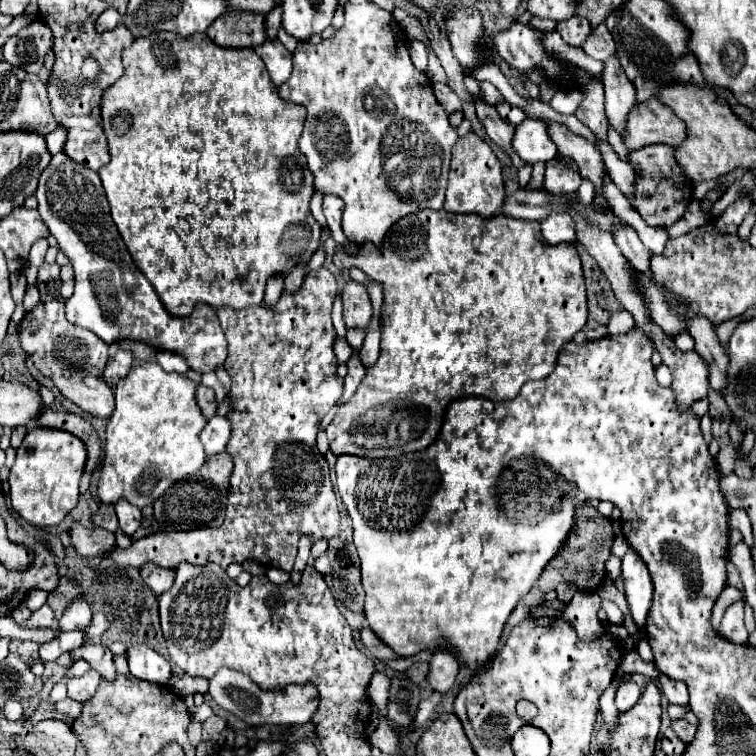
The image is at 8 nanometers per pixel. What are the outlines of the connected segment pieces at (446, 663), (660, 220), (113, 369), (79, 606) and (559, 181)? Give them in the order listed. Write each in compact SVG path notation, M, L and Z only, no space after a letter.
M437 651L431 659L431 671L429 671L429 683L433 689L445 693L453 687L455 677L461 669L461 663L457 663L457 655L451 651Z
M649 145L629 153L629 161L637 173L637 193L633 207L641 213L647 225L669 227L683 217L687 205L693 201L693 185L687 183L681 165L675 159L675 147L669 145Z
M119 349L113 357L109 357L107 367L105 367L105 371L103 371L103 377L105 377L105 381L109 383L109 387L115 387L117 381L119 381L121 377L125 377L131 367L133 367L133 353Z
M75 599L71 603L71 607L67 607L67 611L63 613L59 625L61 625L61 631L83 631L91 625L93 621L93 613L87 605L85 599Z
M557 155L555 159L547 161L543 187L549 193L555 193L555 195L573 195L573 193L577 193L581 181L583 179L577 173L577 165L571 159Z

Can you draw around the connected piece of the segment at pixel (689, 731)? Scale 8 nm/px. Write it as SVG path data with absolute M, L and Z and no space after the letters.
M675 719L675 721L671 721L671 729L675 731L675 735L677 735L683 743L689 743L689 741L693 739L697 727L691 725L691 723L685 721L685 719Z

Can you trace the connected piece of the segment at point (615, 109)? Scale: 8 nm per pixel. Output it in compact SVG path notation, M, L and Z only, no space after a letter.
M617 57L605 61L601 79L605 85L605 111L609 123L621 135L621 131L625 131L625 119L629 117L629 111L635 107L635 87L629 83L625 71L621 71Z

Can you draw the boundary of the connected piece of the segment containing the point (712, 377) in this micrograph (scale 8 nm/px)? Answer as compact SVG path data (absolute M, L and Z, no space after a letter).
M693 315L689 319L689 335L695 339L695 351L709 365L709 383L711 389L719 395L725 395L727 375L729 375L729 353L719 343L715 335L715 327L705 319L705 315Z

